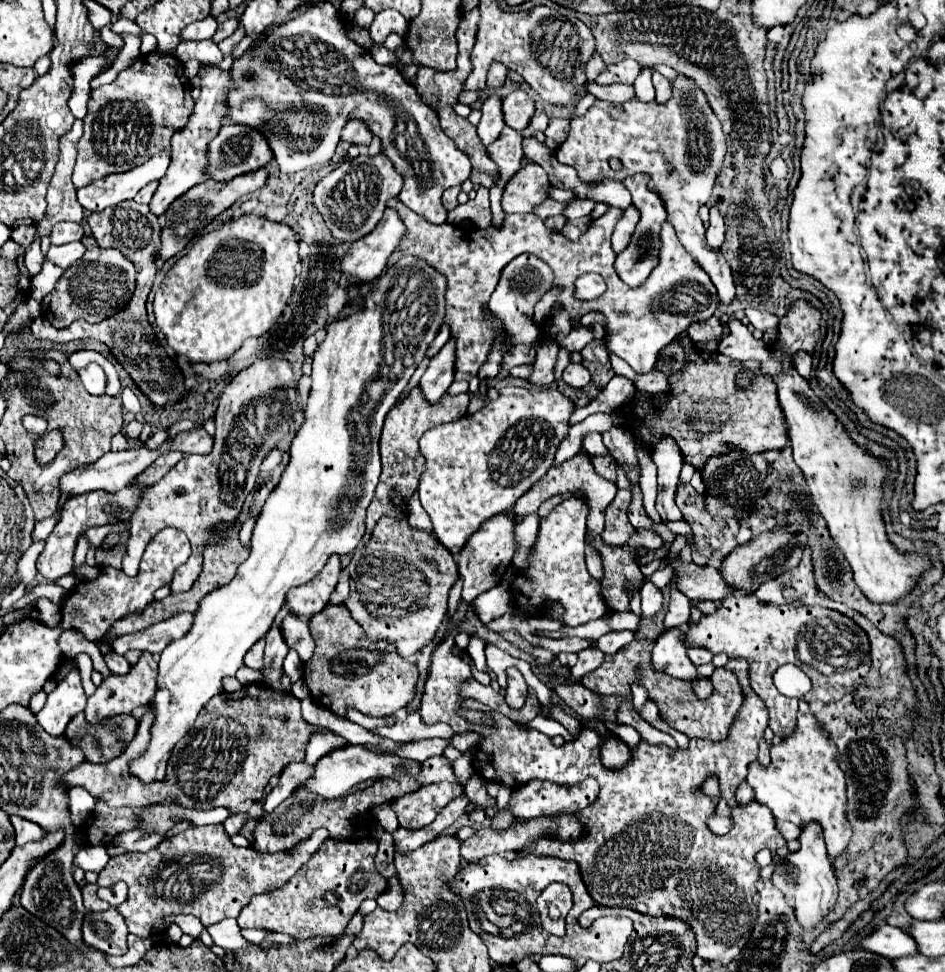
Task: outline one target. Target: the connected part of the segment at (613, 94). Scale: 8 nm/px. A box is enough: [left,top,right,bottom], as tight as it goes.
[585,81,635,103]

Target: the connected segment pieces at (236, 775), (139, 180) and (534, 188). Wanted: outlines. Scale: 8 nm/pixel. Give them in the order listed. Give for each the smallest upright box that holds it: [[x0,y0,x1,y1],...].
[[61,683,319,819],[77,151,169,211],[503,163,549,213]]

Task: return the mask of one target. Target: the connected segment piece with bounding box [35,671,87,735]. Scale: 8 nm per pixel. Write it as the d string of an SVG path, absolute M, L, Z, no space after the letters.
M71 671L57 687L47 695L45 707L35 715L37 723L49 735L63 735L67 723L73 715L83 713L87 703L87 695L81 685L79 671Z

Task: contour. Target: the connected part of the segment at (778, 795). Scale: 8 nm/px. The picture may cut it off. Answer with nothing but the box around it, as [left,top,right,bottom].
[747,699,851,857]

